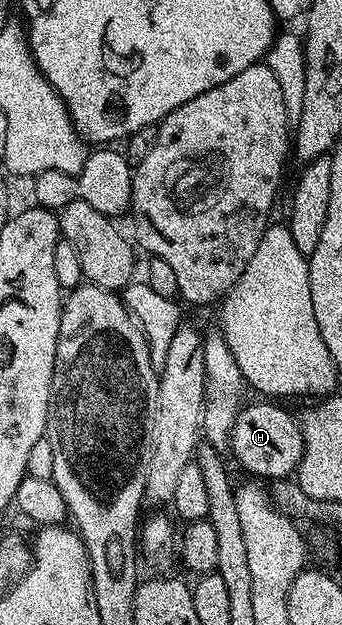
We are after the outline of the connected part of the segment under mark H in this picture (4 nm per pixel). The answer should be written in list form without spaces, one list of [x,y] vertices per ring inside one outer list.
[[[263,402],[267,404],[251,404],[249,403],[246,406],[240,408],[239,413],[236,416],[235,425],[232,427],[230,432],[230,443],[229,443],[229,452],[232,452],[235,455],[235,460],[240,464],[241,467],[244,468],[247,472],[252,472],[252,477],[262,478],[264,481],[270,482],[275,479],[281,479],[284,477],[290,477],[292,473],[294,473],[295,469],[298,468],[299,463],[301,462],[301,458],[303,457],[303,432],[299,428],[299,420],[296,417],[291,417],[289,413],[286,412],[285,409],[282,408],[282,403],[279,402]]]

